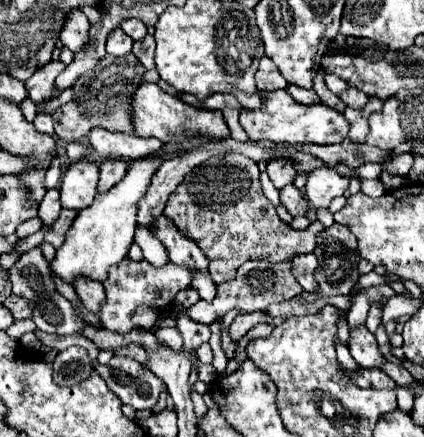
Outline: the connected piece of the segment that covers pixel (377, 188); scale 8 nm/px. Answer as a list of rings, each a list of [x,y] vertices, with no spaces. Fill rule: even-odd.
[[[379,178],[377,180],[361,180],[361,192],[371,198],[379,198],[385,194],[385,186]]]

